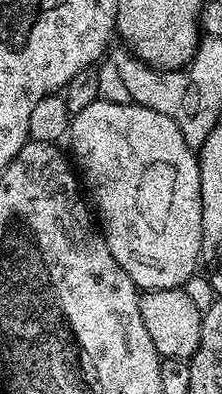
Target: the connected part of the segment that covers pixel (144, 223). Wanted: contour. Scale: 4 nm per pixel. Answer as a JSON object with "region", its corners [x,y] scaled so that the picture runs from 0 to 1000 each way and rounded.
{"region":[[[450,246],[414,266],[396,266],[396,277],[360,277],[360,287],[324,294],[315,307],[306,335],[315,373],[306,371],[306,383],[360,437],[383,492],[432,538],[432,556],[450,569],[459,594],[477,602],[486,632],[505,632],[505,652],[523,652],[523,662],[550,675],[559,693],[577,693],[577,703],[604,716],[608,731],[667,741],[820,728],[851,713],[860,698],[896,685],[910,652],[910,492],[901,490],[892,396],[878,376],[856,373],[847,358],[829,358],[829,338],[811,338],[793,307],[775,297],[739,297],[739,287],[703,287],[703,277],[640,272],[599,256],[563,259],[491,261],[477,246]]]}

